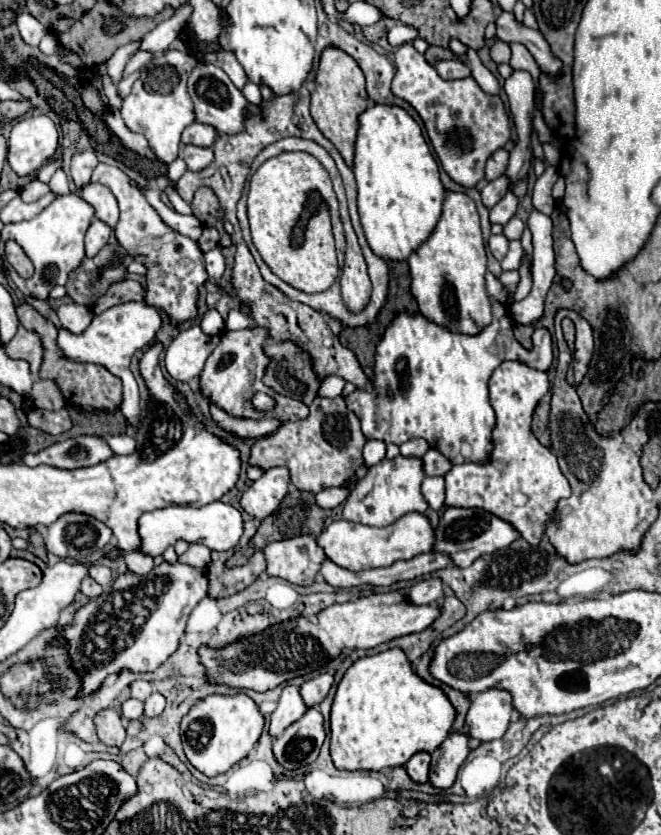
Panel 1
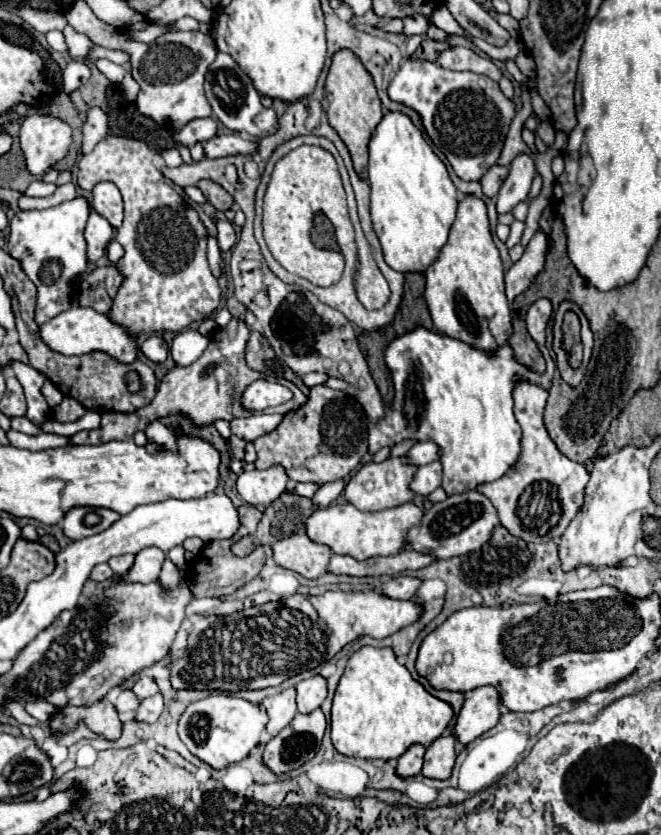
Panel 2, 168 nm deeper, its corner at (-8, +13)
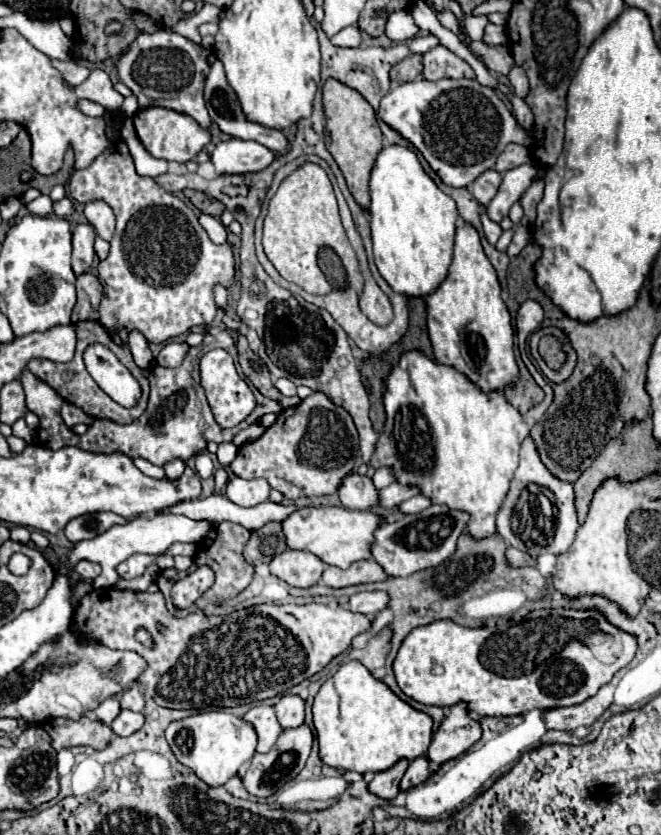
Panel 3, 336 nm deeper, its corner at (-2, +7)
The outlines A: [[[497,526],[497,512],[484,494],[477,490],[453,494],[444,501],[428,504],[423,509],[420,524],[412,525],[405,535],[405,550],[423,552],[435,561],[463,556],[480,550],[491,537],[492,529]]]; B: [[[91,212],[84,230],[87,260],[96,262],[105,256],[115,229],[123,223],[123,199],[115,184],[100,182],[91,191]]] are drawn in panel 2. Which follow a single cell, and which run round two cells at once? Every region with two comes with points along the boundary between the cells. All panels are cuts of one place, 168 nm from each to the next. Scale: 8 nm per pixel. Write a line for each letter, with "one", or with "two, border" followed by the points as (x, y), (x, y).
A: one
B: two, border (91, 209), (99, 213), (114, 229)

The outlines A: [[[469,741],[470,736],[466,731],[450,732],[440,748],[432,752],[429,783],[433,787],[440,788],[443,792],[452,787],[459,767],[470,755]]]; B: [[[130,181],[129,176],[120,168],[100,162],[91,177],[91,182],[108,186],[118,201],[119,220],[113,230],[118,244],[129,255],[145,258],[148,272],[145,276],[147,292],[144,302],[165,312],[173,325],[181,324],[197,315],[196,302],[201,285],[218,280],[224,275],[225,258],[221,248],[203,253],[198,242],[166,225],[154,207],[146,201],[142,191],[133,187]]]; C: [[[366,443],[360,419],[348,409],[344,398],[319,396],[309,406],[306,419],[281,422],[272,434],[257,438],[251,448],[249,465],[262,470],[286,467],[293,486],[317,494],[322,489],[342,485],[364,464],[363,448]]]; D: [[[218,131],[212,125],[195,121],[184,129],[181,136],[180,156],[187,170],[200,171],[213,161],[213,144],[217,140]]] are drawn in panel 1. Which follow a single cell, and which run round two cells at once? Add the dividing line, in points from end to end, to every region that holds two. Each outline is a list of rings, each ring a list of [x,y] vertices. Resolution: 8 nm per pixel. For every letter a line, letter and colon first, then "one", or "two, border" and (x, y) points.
A: one
B: two, border (203, 253), (205, 270), (210, 280)
C: one
D: two, border (182, 145), (184, 143), (191, 143), (198, 146), (211, 147)

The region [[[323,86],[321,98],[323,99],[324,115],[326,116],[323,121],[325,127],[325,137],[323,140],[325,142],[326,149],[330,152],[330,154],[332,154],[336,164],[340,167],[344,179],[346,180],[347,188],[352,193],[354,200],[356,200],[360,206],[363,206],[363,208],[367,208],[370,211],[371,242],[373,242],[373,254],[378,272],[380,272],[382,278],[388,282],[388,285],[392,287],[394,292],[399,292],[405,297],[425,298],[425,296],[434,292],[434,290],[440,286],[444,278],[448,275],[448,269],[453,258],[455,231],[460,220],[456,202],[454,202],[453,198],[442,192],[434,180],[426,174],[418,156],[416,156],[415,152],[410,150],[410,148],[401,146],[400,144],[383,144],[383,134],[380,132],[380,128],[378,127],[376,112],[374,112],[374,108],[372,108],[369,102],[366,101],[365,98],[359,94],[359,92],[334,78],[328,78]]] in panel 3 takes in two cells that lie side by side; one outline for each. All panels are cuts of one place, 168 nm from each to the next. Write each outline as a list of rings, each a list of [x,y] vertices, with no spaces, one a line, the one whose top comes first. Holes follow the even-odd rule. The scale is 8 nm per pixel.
[[[328,78],[323,86],[321,98],[326,116],[323,121],[325,127],[323,140],[326,149],[340,167],[347,188],[352,193],[354,200],[363,208],[369,209],[371,201],[369,194],[370,174],[376,156],[384,145],[376,112],[359,92],[339,80]]]
[[[400,144],[383,145],[376,156],[369,194],[371,242],[378,272],[394,292],[425,298],[448,275],[460,220],[456,202],[426,174],[415,152]]]

